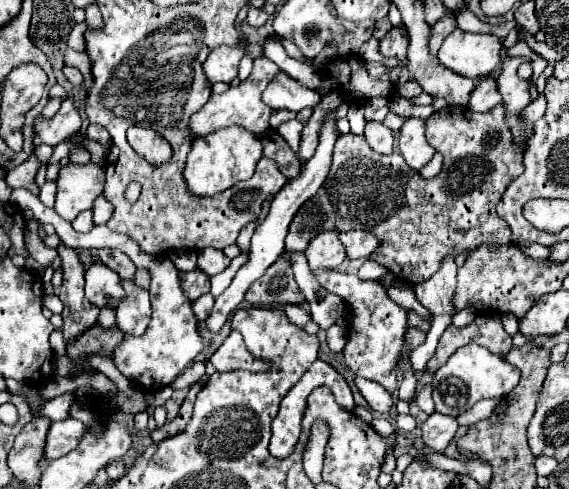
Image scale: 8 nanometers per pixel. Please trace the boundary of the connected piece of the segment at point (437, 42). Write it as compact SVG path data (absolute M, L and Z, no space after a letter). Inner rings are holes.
M446 17L442 21L438 21L434 27L432 27L432 39L430 39L431 53L437 55L438 50L442 45L442 41L446 39L446 35L450 31L454 31L458 25L456 25L456 19L452 17Z

